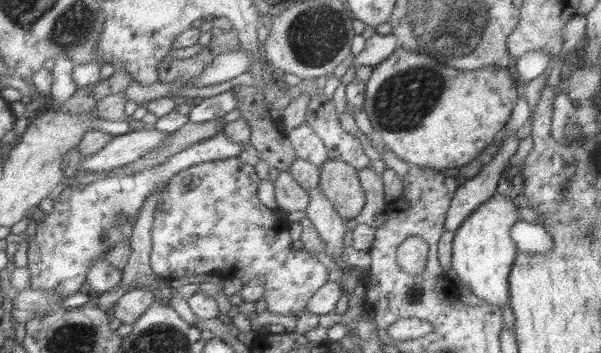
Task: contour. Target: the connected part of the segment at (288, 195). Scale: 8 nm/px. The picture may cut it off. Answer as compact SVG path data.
M281 171L276 181L279 208L287 211L307 211L313 201L310 191L290 171Z

